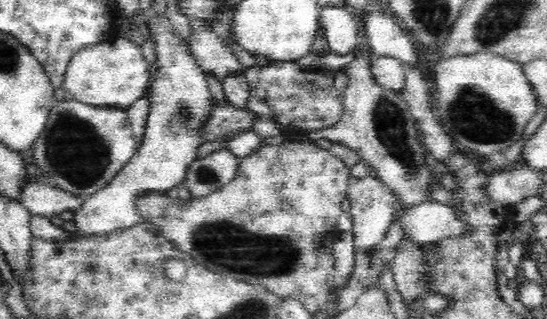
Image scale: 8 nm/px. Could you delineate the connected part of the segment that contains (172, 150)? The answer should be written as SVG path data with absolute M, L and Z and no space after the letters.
M165 16L149 19L146 22L149 29L150 39L155 46L157 55L156 71L153 81L151 81L150 108L148 122L146 125L146 138L143 145L139 145L138 153L132 157L131 162L119 171L119 175L110 181L105 189L99 189L95 195L86 198L75 211L74 224L75 230L71 236L65 240L88 239L89 236L108 235L109 232L120 231L123 228L135 227L136 224L143 223L143 217L140 217L136 209L136 197L147 192L155 191L168 194L171 189L185 184L188 167L197 159L198 147L202 144L198 129L208 116L210 110L211 91L207 77L200 69L199 63L193 58L190 51L190 44L173 29L171 19Z

